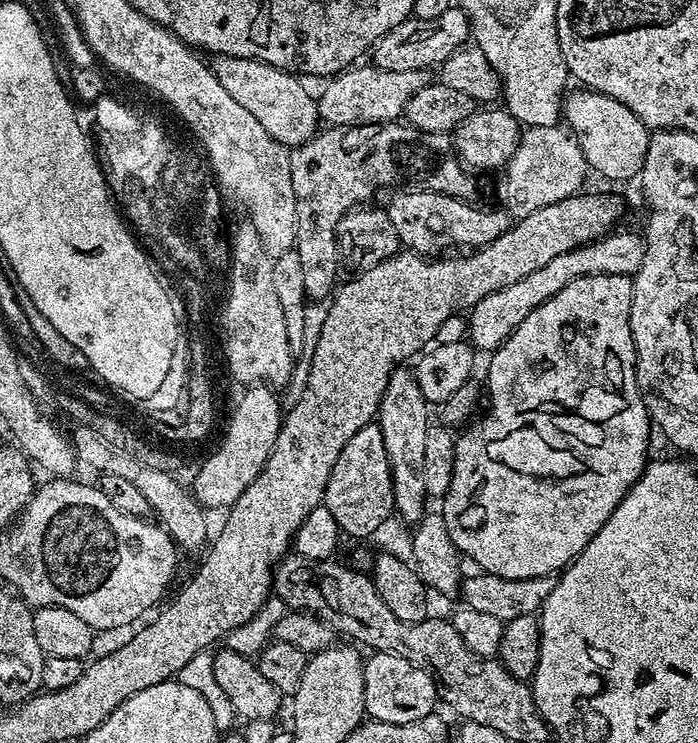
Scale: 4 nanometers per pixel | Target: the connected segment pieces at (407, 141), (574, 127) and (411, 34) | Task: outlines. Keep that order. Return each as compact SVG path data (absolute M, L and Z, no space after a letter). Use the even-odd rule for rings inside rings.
M407 122L325 129L305 144L295 145L288 154L295 198L294 251L302 262L304 295L312 302L329 297L337 283L336 223L353 208L367 205L379 188L427 185L431 191L461 198L472 198L476 192L476 184L468 177L469 169L462 163L449 133L424 132Z
M579 90L567 97L562 109L567 127L580 144L589 169L608 180L628 180L639 177L646 154L649 129L622 102L602 95L601 92Z
M454 6L438 18L425 20L409 18L394 26L394 30L390 30L372 45L371 63L382 70L418 70L419 72L432 70L443 64L446 58L450 58L450 54L465 47L469 40L468 16L463 8Z

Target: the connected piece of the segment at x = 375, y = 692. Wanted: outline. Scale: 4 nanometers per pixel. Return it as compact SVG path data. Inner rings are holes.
M372 652L363 661L364 666L364 710L371 719L387 724L413 724L422 718L433 715L438 705L438 685L426 670L414 666L406 658L398 658L398 654L386 654L385 652Z

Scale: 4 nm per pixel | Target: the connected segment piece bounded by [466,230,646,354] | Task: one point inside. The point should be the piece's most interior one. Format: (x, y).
(490, 322)

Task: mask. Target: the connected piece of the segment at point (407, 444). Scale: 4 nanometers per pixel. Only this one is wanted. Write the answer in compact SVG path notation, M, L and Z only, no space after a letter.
M401 366L392 372L390 382L386 386L386 394L382 394L376 422L382 430L387 460L390 462L395 513L401 516L404 521L410 522L409 524L416 524L426 514L426 502L428 503L423 457L426 455L426 434L430 427L430 419L428 420L430 408L418 386L415 371L408 369L407 372L406 369L407 367Z

